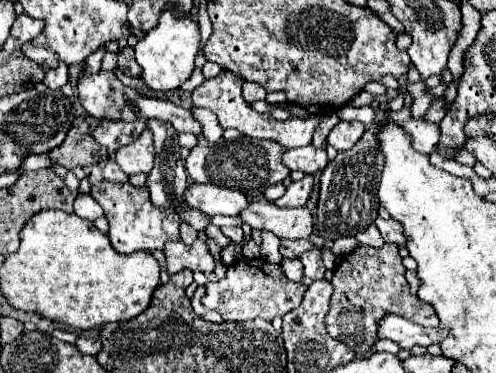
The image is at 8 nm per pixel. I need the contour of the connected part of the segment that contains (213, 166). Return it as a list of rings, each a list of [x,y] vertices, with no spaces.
[[[198,135],[196,147],[192,147],[190,157],[186,157],[186,169],[190,171],[190,177],[196,183],[216,183],[220,187],[236,187],[236,191],[244,193],[248,199],[254,199],[264,193],[264,187],[282,183],[290,175],[290,169],[282,163],[284,151],[286,147],[278,143],[252,137],[240,137],[236,141],[220,139],[218,143],[210,143],[202,135]]]

